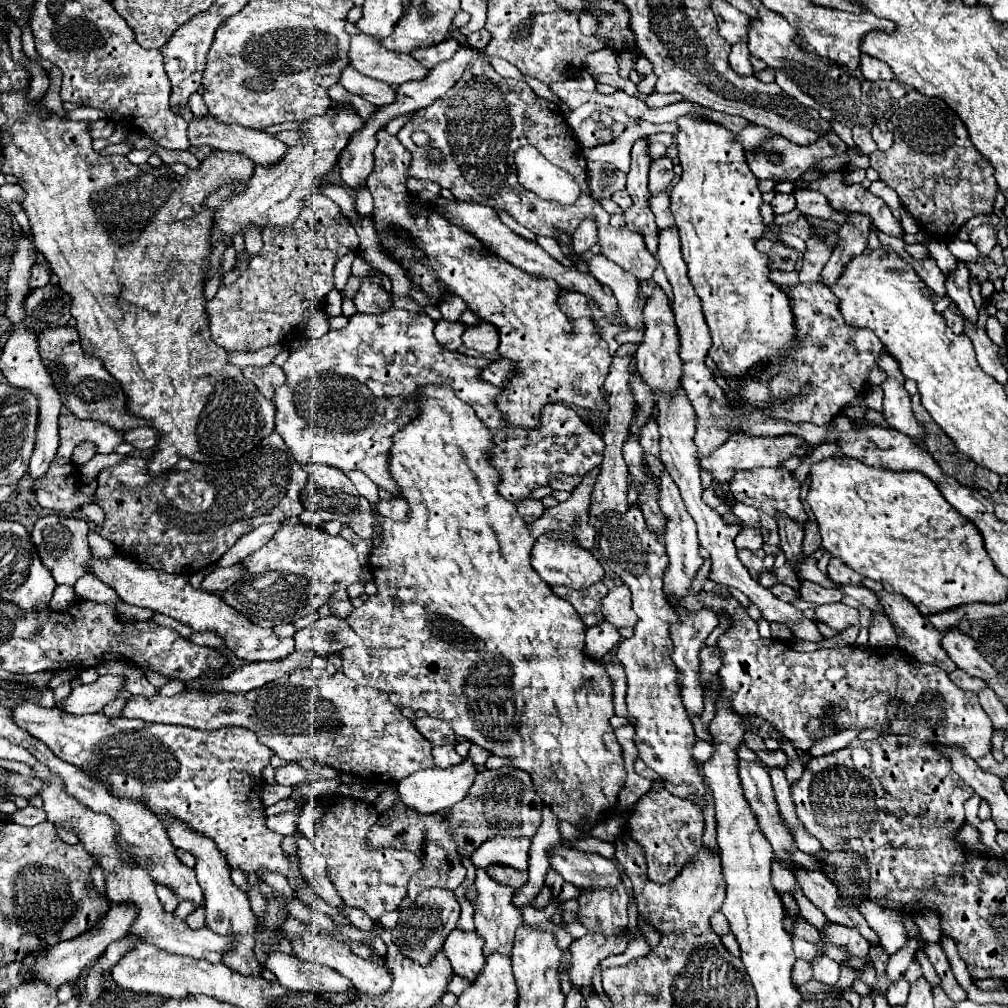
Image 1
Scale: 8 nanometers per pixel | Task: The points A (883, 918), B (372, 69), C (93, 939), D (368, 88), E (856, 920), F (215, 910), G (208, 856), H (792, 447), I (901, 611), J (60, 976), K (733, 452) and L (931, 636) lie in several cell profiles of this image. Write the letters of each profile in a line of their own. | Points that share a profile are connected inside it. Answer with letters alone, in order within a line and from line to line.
A
B
C J
D
E
F G
H K
I L

